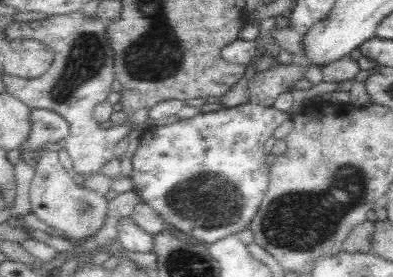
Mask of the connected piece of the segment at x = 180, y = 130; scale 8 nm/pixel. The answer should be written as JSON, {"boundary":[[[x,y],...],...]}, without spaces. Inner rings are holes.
{"boundary":[[[249,102],[242,105],[239,104],[239,106],[233,106],[233,108],[225,107],[212,112],[201,112],[192,118],[179,119],[177,122],[173,122],[173,124],[145,128],[140,136],[139,146],[135,150],[135,154],[131,160],[131,164],[133,164],[131,179],[134,185],[134,191],[142,199],[142,203],[147,204],[152,210],[155,210],[155,213],[161,215],[161,218],[163,218],[163,221],[168,227],[176,229],[180,235],[188,239],[208,245],[218,242],[221,238],[237,235],[250,226],[251,220],[259,211],[259,206],[269,186],[270,171],[269,166],[265,164],[266,154],[263,145],[270,136],[273,136],[275,128],[279,128],[285,120],[290,118],[286,112],[277,110],[273,106],[264,107],[263,105]]]}

